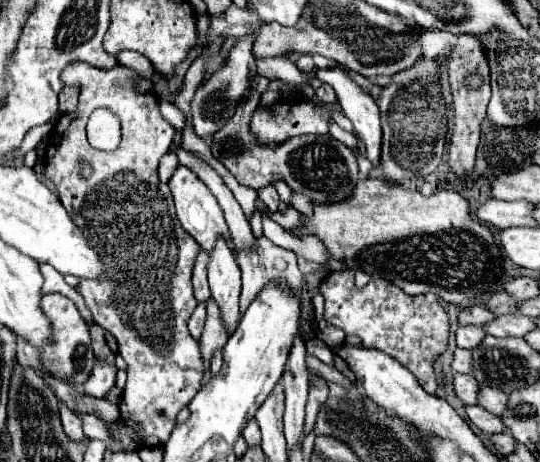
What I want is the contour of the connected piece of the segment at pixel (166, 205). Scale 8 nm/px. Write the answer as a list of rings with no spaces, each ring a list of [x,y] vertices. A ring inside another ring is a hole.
[[[74,62],[62,72],[62,82],[66,86],[80,86],[80,98],[76,110],[62,114],[48,134],[44,178],[54,182],[56,186],[66,186],[70,190],[72,214],[78,220],[82,234],[86,234],[90,246],[94,246],[94,250],[102,254],[102,264],[106,266],[106,274],[110,274],[110,278],[102,278],[102,282],[80,280],[76,290],[78,294],[82,294],[94,322],[118,338],[118,352],[128,364],[128,382],[120,402],[121,417],[137,432],[146,446],[158,446],[166,444],[170,430],[174,430],[178,412],[200,390],[204,372],[198,340],[194,340],[188,332],[188,320],[198,304],[190,278],[200,246],[182,230],[182,226],[178,226],[170,188],[168,184],[162,184],[158,180],[158,162],[166,152],[170,152],[174,128],[160,116],[158,98],[154,94],[138,94],[132,90],[130,82],[134,82],[136,78],[138,74],[124,66],[100,70],[84,62]],[[96,108],[108,108],[120,120],[122,142],[112,152],[104,152],[88,144],[86,122]],[[84,166],[90,166],[92,170],[88,178],[82,176]]]

